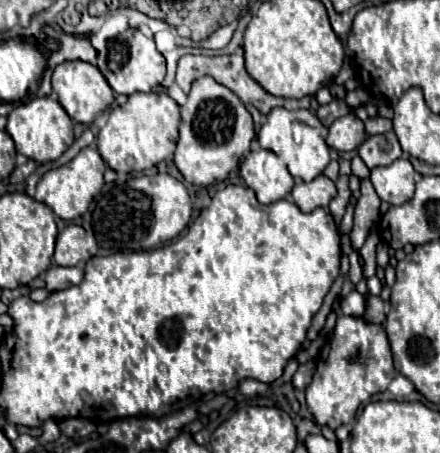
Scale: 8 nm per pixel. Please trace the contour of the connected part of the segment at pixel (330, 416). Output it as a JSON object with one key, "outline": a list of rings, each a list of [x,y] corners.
{"outline":[[[340,314],[332,336],[318,354],[314,378],[306,388],[308,410],[320,426],[330,426],[336,430],[356,416],[362,402],[378,392],[384,392],[394,376],[396,370],[392,366],[392,352],[384,326],[366,322],[358,316]]]}

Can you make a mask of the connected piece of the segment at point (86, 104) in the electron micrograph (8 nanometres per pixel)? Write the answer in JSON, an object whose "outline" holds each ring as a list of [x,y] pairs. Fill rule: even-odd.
{"outline":[[[70,60],[56,66],[52,74],[52,88],[58,94],[58,102],[64,106],[68,116],[82,124],[92,124],[98,116],[102,116],[114,102],[114,90],[104,82],[100,70],[82,60]]]}

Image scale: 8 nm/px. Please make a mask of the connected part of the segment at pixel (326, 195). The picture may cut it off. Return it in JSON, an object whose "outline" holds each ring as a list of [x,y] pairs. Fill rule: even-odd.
{"outline":[[[320,174],[312,182],[298,182],[292,188],[292,198],[304,212],[326,208],[334,196],[336,196],[336,184],[324,174]]]}

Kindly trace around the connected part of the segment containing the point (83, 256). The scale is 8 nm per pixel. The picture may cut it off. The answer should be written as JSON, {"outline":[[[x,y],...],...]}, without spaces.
{"outline":[[[70,224],[56,238],[54,262],[58,266],[78,266],[96,254],[96,240],[82,226]]]}

